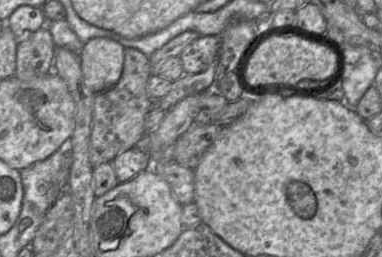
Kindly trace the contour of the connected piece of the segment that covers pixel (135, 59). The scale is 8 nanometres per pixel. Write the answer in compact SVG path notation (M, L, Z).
M125 48L123 71L118 83L94 96L89 144L89 161L93 168L112 162L116 156L138 146L146 135L145 115L153 105L146 89L150 77L151 66L148 57L137 49Z

